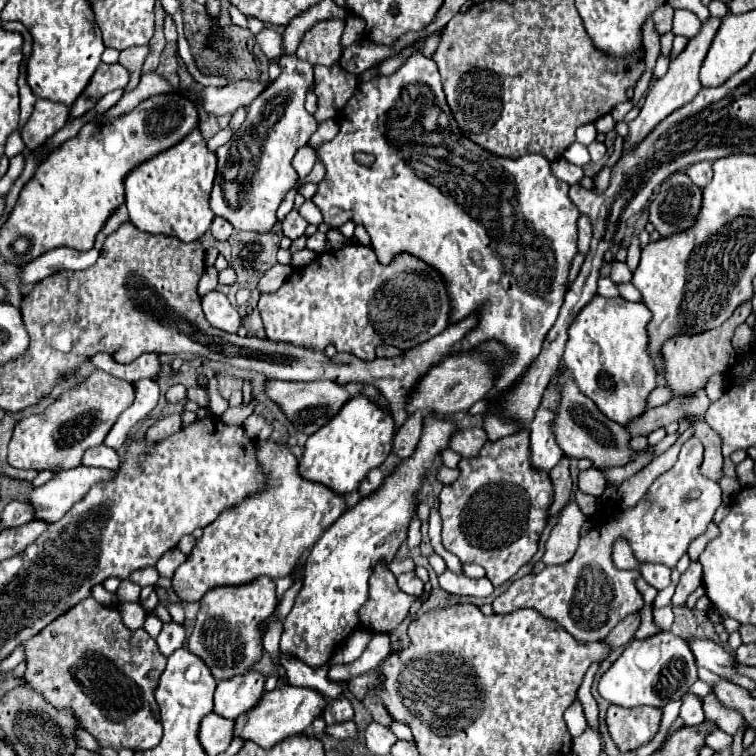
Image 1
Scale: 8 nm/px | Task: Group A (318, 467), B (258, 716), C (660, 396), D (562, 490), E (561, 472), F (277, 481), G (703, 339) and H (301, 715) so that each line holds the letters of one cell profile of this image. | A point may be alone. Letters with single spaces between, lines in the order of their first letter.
A
B H
C
D E
F
G

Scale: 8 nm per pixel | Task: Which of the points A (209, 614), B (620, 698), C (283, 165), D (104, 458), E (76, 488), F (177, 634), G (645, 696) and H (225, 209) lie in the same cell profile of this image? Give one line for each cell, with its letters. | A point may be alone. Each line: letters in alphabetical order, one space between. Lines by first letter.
A
B G
C H
D
E
F

